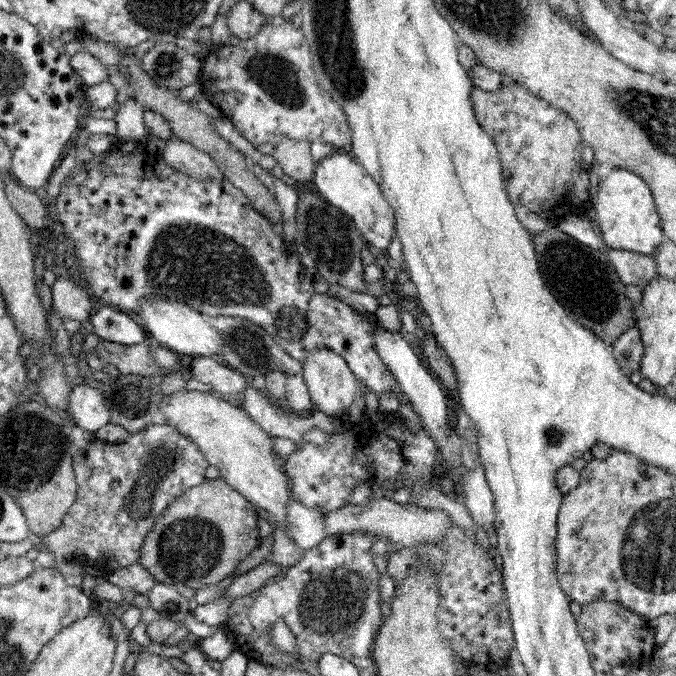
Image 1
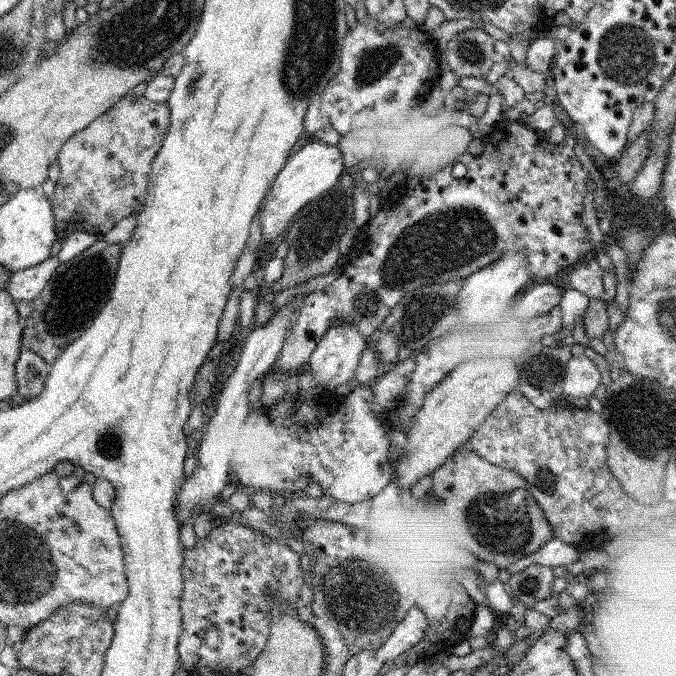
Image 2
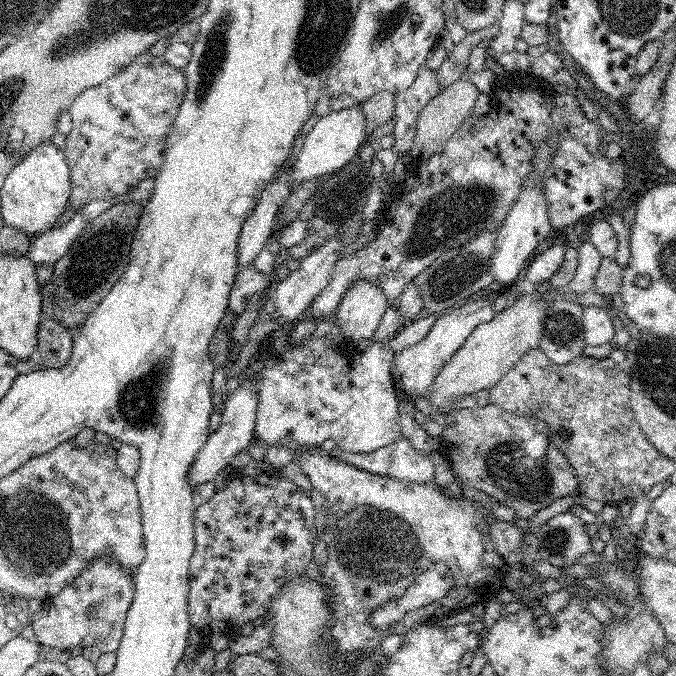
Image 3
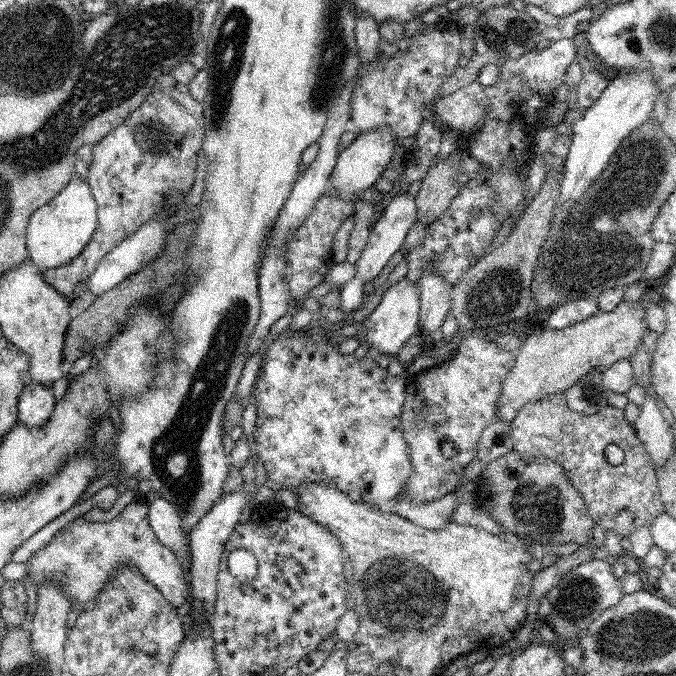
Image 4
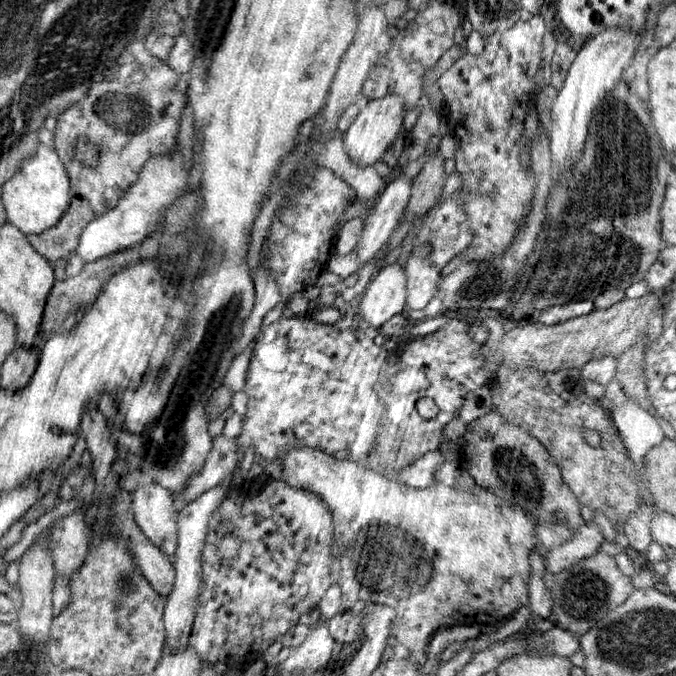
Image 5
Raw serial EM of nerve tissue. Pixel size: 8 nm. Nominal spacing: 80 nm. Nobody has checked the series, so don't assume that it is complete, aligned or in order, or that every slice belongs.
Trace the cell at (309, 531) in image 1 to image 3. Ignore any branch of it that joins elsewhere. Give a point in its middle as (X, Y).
(407, 465)

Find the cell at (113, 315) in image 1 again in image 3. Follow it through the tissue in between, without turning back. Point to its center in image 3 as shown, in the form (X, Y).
(546, 265)

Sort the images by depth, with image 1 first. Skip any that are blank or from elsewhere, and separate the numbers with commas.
1, 2, 3, 4, 5

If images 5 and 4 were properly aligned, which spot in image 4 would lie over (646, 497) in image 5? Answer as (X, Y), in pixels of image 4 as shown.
(658, 509)

